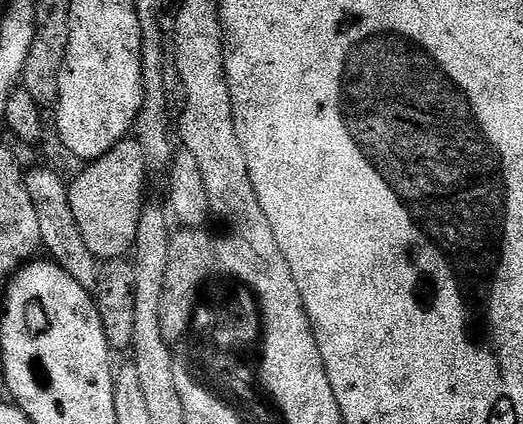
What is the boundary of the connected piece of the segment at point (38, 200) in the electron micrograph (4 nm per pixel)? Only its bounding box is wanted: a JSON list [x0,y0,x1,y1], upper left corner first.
[24,168,98,290]

